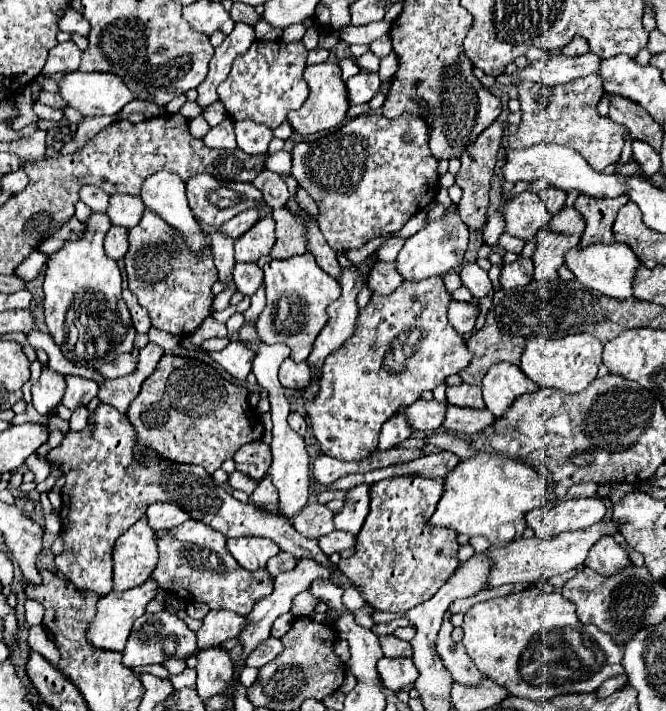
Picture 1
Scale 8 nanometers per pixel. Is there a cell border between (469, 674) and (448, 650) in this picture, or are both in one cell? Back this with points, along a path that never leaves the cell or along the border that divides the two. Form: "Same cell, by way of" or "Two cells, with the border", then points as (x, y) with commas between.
Same cell, by way of (454, 665)

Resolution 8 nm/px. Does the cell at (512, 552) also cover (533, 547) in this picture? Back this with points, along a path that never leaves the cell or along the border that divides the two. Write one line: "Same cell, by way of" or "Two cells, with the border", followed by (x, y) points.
Same cell, by way of (522, 557)

